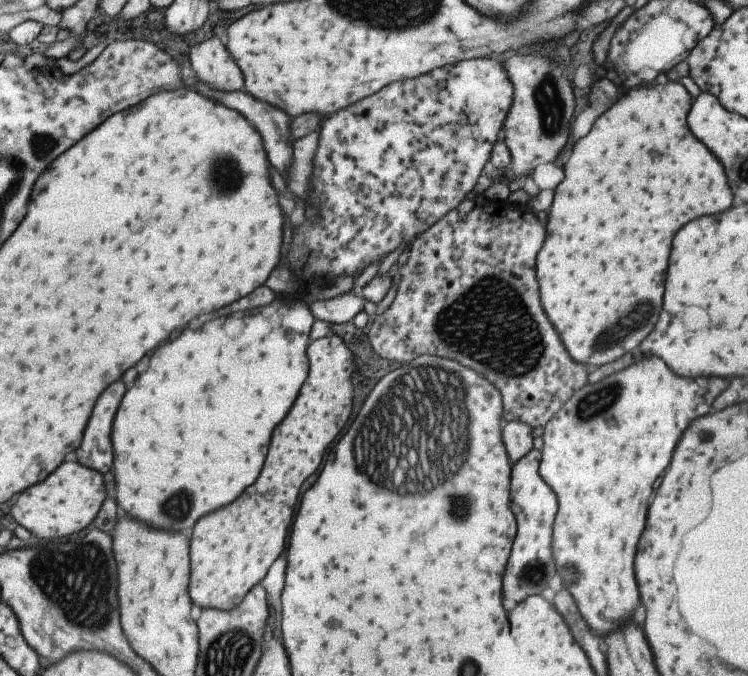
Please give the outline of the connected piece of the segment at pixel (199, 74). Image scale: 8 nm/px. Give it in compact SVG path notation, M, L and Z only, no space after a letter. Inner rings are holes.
M217 38L202 40L193 45L188 54L189 69L196 80L205 82L217 92L231 92L243 88L239 67Z

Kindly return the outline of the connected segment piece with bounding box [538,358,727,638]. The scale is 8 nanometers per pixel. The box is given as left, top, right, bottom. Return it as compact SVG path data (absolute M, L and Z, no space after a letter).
M649 358L635 362L589 388L582 386L542 426L543 448L538 473L557 496L559 506L553 524L553 564L561 584L567 586L573 597L581 618L601 638L629 622L639 604L639 592L633 578L633 552L653 492L651 484L667 468L671 452L685 428L695 418L709 414L713 398L725 386L725 380L719 378L677 378L661 360Z

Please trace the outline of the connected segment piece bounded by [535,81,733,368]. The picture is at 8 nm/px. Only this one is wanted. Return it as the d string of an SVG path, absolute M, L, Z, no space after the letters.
M677 81L667 82L661 85L661 90L647 90L637 88L623 94L609 110L605 110L593 124L591 130L579 138L569 154L569 160L563 166L563 182L555 188L553 202L547 208L547 224L545 224L545 242L535 258L535 274L539 284L539 300L541 308L547 316L547 320L553 324L555 332L559 334L559 340L563 348L567 350L569 358L573 362L585 364L585 366L603 366L607 362L613 362L621 358L625 352L635 348L655 326L661 306L661 294L663 294L663 280L665 280L665 268L667 268L667 256L669 256L669 244L675 232L687 224L693 218L699 216L715 216L725 212L731 206L731 190L727 184L727 176L717 162L717 158L689 132L685 124L685 116L689 112L692 97L685 91L685 88Z

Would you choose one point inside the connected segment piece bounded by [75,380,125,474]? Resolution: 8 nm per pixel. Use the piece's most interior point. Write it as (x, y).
(94, 451)

